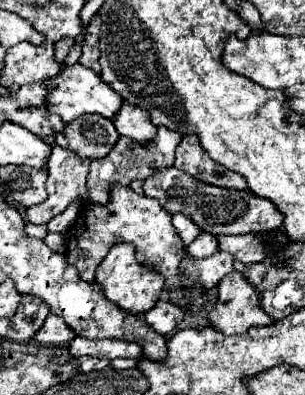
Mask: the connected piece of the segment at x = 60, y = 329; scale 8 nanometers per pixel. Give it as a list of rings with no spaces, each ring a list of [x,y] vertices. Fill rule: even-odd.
[[[49,315],[45,319],[43,329],[39,329],[39,333],[33,337],[39,345],[59,345],[59,343],[67,343],[71,339],[75,339],[77,335],[71,333],[71,329],[55,315]]]

